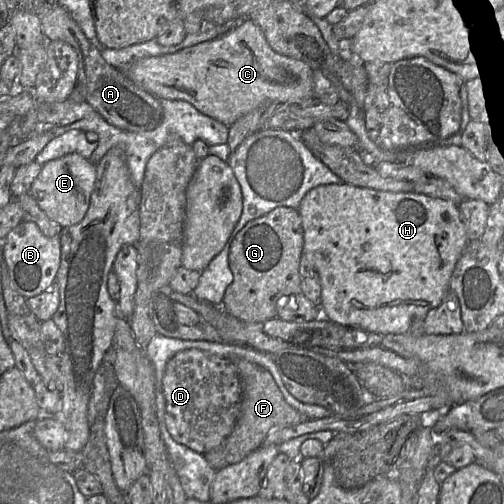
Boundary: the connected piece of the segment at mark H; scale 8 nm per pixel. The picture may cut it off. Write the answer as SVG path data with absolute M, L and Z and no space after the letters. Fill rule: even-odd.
M345 183L320 185L307 192L297 210L302 220L303 253L314 265L321 282L321 299L319 302L321 314L333 323L380 335L396 335L408 332L412 322L418 319L424 320L430 310L441 304L449 290L450 278L454 268L469 242L465 227L460 219L458 205L447 200L414 192L378 191Z

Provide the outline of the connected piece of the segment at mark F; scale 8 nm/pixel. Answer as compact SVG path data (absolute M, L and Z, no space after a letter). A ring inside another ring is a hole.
M240 358L233 361L239 370L243 395L241 413L232 433L221 445L203 454L216 470L235 464L259 448L272 430L306 422L309 418L289 405L272 374L262 366Z

